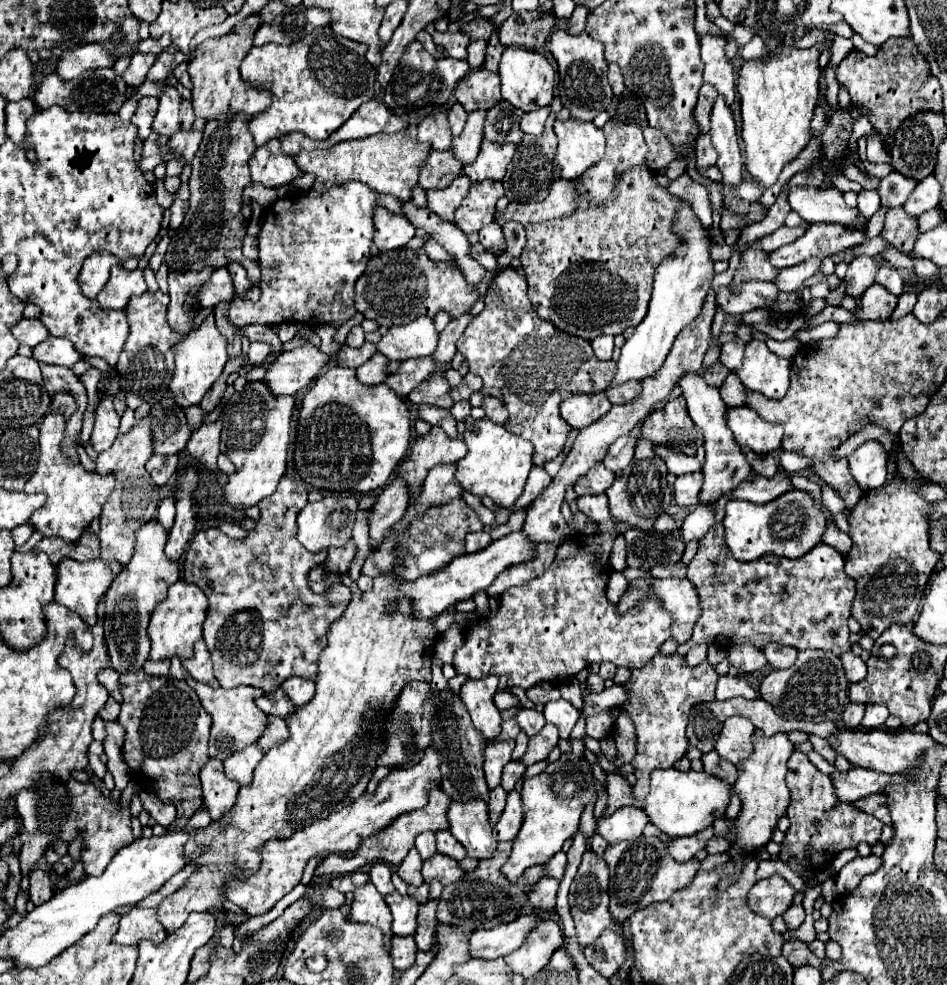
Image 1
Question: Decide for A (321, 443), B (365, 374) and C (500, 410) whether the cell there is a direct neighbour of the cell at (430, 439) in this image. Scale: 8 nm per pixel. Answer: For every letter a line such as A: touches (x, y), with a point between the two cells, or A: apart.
A: touches (405, 456)
B: apart
C: apart

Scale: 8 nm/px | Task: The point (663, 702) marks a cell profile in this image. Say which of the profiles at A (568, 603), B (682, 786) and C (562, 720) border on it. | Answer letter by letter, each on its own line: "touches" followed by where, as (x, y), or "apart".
A: touches (646, 663)
B: touches (650, 777)
C: apart

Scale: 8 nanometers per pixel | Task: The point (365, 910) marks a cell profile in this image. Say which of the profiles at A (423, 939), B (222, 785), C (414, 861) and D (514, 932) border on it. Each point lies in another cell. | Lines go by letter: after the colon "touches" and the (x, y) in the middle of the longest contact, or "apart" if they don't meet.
A: apart
B: apart
C: apart
D: apart

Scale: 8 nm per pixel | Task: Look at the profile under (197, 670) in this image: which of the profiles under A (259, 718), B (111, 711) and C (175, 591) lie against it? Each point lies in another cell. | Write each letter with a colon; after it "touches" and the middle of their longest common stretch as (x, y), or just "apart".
A: touches (195, 678)
B: apart
C: touches (193, 650)

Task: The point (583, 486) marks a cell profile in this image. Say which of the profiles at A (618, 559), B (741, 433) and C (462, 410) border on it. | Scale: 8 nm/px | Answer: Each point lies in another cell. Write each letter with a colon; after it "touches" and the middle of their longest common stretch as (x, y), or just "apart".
A: apart
B: apart
C: apart

